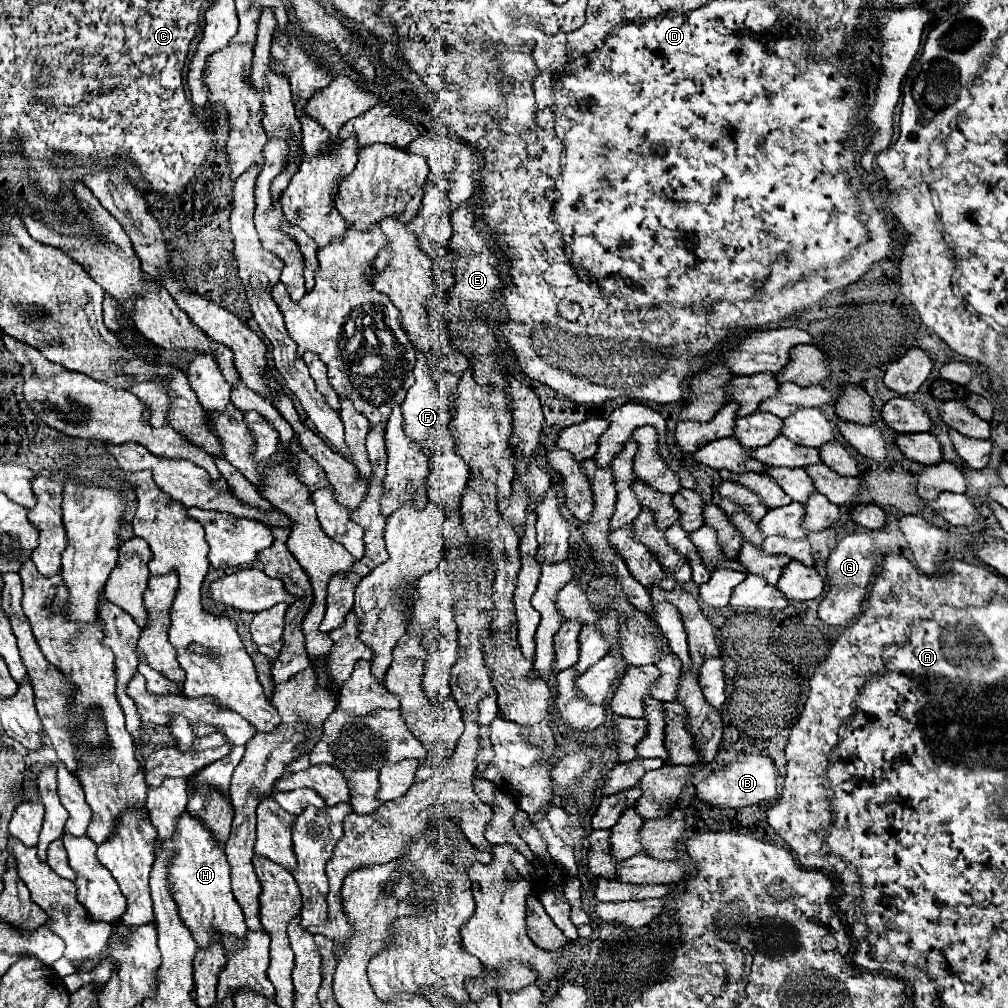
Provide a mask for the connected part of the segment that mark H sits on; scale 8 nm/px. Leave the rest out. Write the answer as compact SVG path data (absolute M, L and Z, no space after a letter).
M187 814L179 820L179 834L171 840L163 842L167 848L175 848L179 854L171 864L171 890L179 904L179 916L185 926L191 930L193 940L199 948L209 948L213 936L219 936L227 954L243 948L243 940L247 936L247 924L243 920L243 912L231 892L231 868L227 858L223 856L223 846L217 844L203 824Z

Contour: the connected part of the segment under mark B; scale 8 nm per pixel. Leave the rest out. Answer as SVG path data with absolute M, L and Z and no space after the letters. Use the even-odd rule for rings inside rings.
M749 754L743 760L727 764L721 772L709 774L697 786L697 796L707 804L725 806L725 808L743 808L743 806L751 806L751 804L775 804L779 800L775 778L777 778L775 766L773 766L773 760L769 760L769 756ZM771 792L775 792L775 800L773 802L763 802L765 796L767 798L771 796Z

